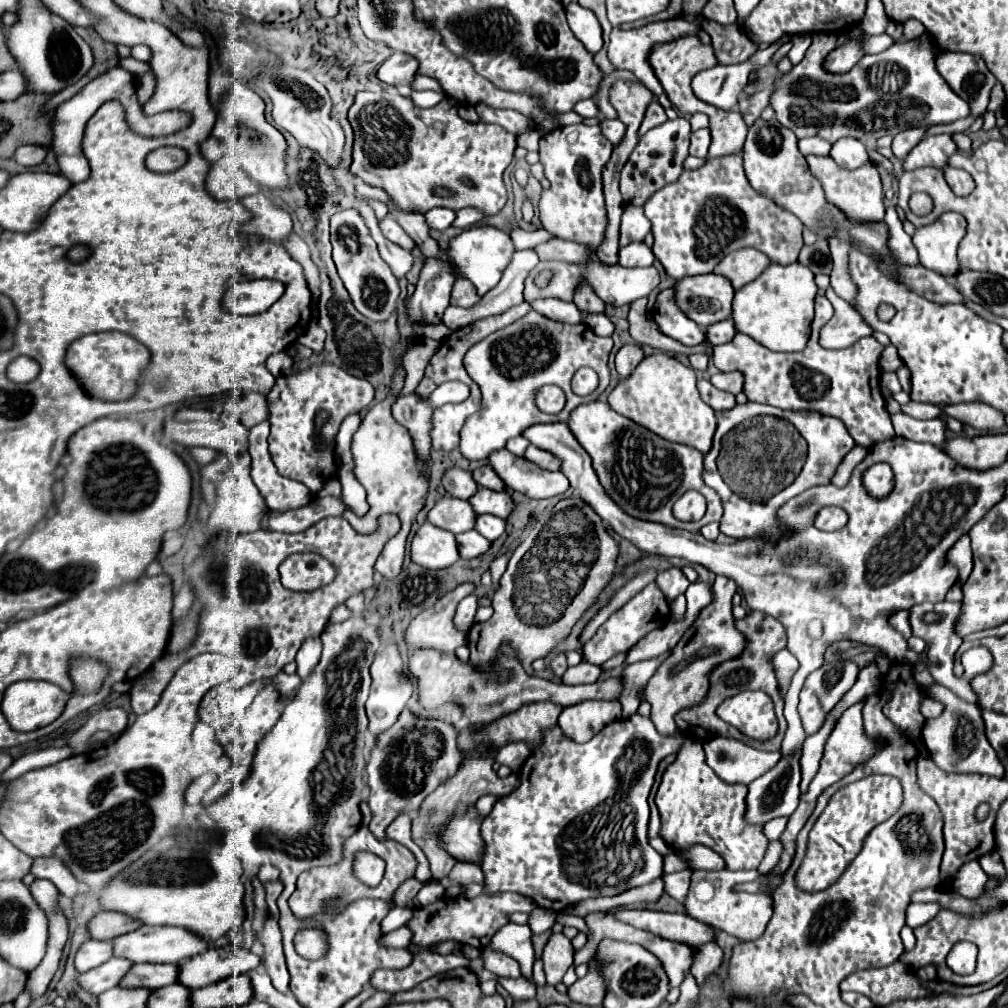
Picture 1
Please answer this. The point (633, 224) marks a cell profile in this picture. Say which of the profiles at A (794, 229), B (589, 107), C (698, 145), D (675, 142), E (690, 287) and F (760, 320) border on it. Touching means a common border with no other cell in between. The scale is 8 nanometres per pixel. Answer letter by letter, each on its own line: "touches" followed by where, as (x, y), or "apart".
A: touches (647, 218)
B: apart
C: apart
D: touches (633, 204)
E: apart
F: apart

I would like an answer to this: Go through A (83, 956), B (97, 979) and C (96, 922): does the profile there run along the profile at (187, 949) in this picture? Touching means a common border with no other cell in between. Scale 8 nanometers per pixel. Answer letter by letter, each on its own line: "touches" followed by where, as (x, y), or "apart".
A: touches (112, 948)
B: touches (123, 958)
C: touches (127, 932)

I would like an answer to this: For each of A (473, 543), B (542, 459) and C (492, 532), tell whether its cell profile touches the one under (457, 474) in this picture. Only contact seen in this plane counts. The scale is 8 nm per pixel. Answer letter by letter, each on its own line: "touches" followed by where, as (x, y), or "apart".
A: apart
B: apart
C: apart

